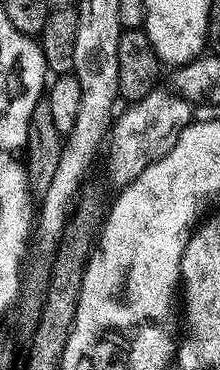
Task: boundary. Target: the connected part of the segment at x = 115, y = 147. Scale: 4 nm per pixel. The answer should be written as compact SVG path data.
M155 88L143 99L125 107L129 109L122 108L116 114L107 138L109 162L105 165L105 173L114 190L126 189L135 183L135 179L139 179L139 175L143 175L143 171L147 171L147 167L151 167L151 163L163 159L163 155L175 147L181 132L194 120L194 106L185 98L178 97L176 92L166 89Z

